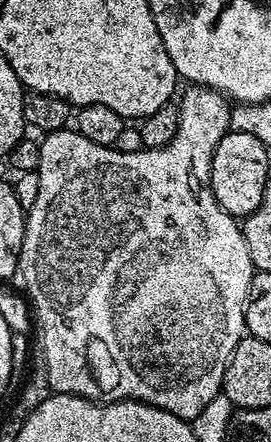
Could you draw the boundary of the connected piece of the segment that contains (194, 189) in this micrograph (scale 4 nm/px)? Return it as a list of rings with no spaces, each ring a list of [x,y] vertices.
[[[189,85],[184,89],[185,96],[179,102],[179,129],[166,147],[154,151],[142,149],[135,153],[123,153],[116,146],[95,145],[95,141],[87,141],[87,137],[83,137],[75,129],[50,131],[40,140],[41,156],[36,170],[39,173],[39,198],[35,200],[35,205],[31,205],[25,217],[19,279],[25,282],[24,290],[35,316],[36,326],[41,326],[41,347],[45,350],[43,366],[50,388],[56,394],[78,395],[81,399],[103,403],[140,401],[169,411],[180,419],[192,421],[199,417],[215,396],[222,394],[221,386],[231,353],[235,353],[235,345],[239,345],[239,341],[247,334],[245,302],[255,268],[251,253],[247,253],[238,220],[217,204],[213,190],[209,187],[213,150],[215,145],[219,145],[225,132],[230,130],[230,100],[209,87]]]

